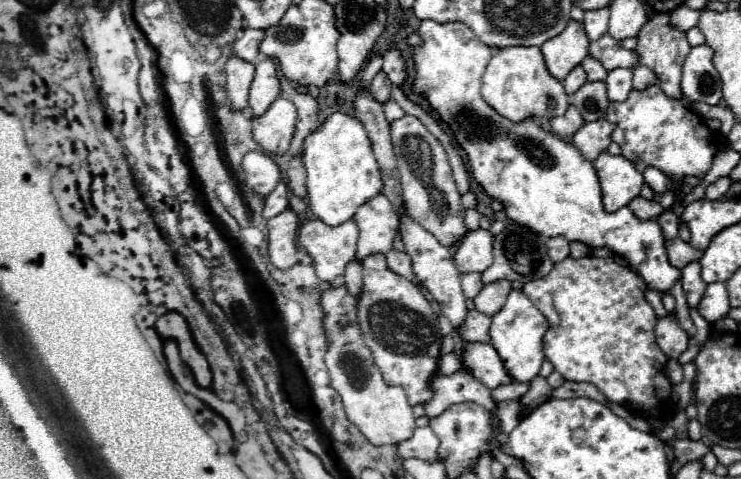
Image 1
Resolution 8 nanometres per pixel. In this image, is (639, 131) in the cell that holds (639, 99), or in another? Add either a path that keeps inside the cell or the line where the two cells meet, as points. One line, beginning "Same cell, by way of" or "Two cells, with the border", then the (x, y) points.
Same cell, by way of (640, 131)

